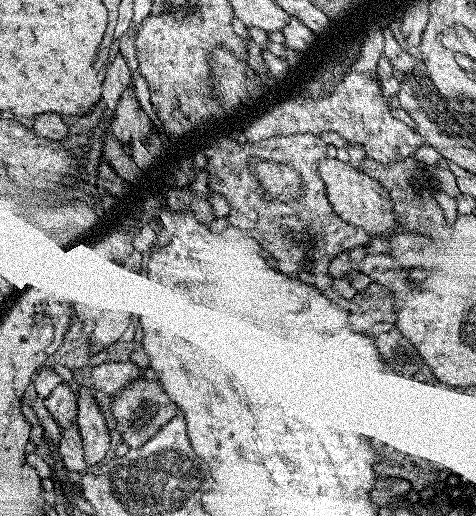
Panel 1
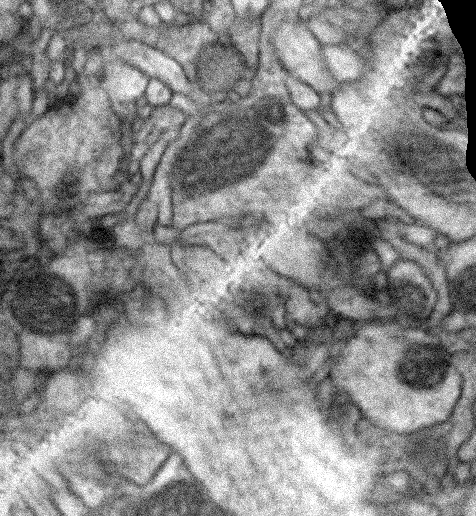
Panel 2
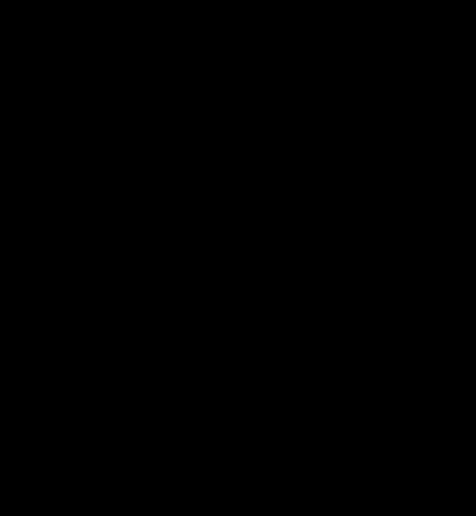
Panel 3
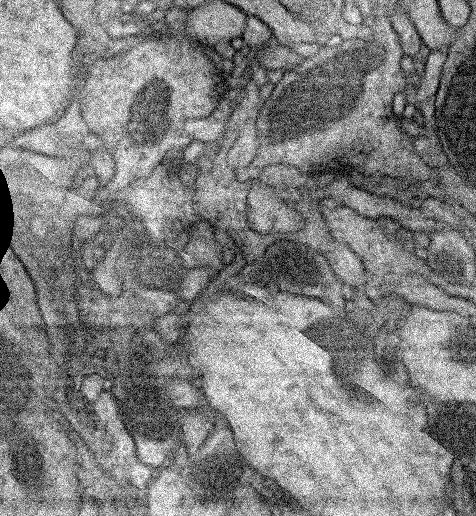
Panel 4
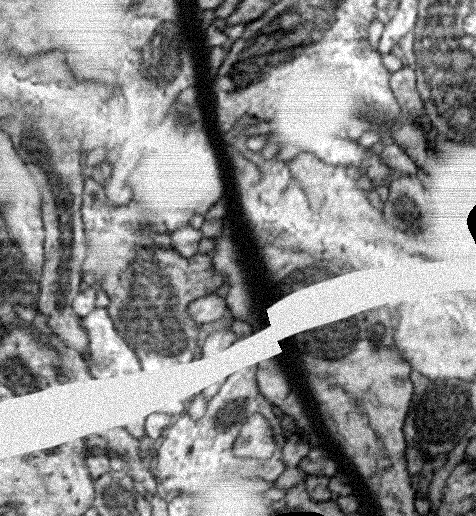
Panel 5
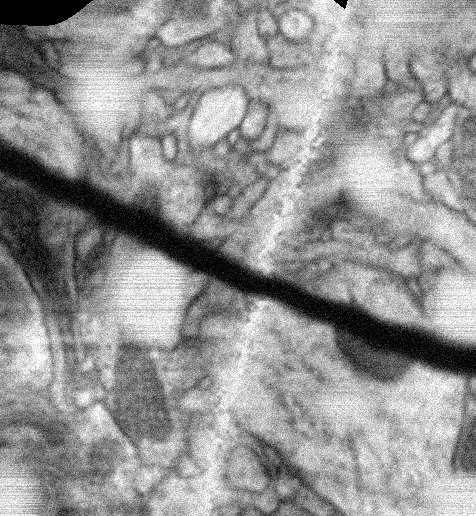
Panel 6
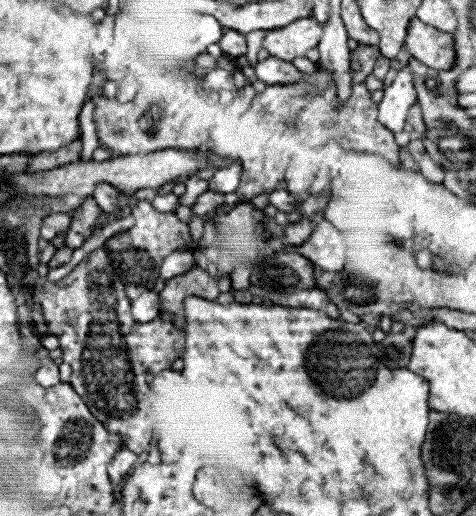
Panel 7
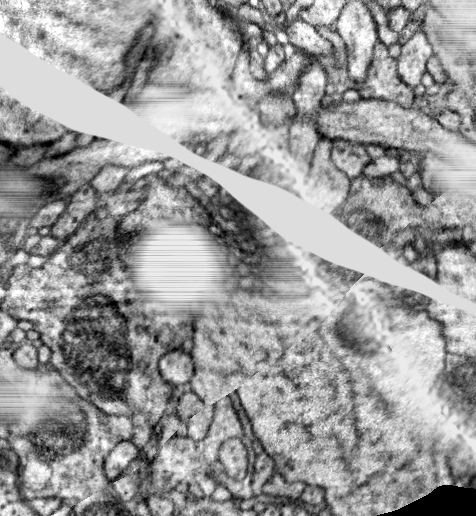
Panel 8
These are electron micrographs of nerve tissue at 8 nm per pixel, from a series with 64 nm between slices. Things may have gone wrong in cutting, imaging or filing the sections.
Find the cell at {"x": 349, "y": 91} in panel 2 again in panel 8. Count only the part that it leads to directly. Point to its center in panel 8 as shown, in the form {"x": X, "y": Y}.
{"x": 414, "y": 55}

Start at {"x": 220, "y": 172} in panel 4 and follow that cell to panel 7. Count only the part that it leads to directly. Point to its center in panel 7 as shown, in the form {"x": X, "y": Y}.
{"x": 210, "y": 200}

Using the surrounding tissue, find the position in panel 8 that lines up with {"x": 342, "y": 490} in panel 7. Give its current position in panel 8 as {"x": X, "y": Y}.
{"x": 358, "y": 450}

